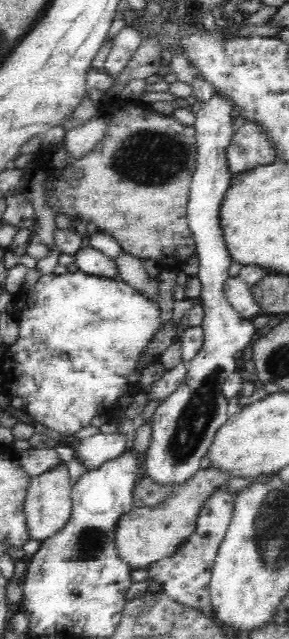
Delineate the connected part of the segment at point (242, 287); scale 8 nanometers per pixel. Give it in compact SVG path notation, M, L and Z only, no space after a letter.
M239 276L230 277L223 284L223 293L231 307L245 320L252 320L260 314L258 303L250 293L251 286Z

